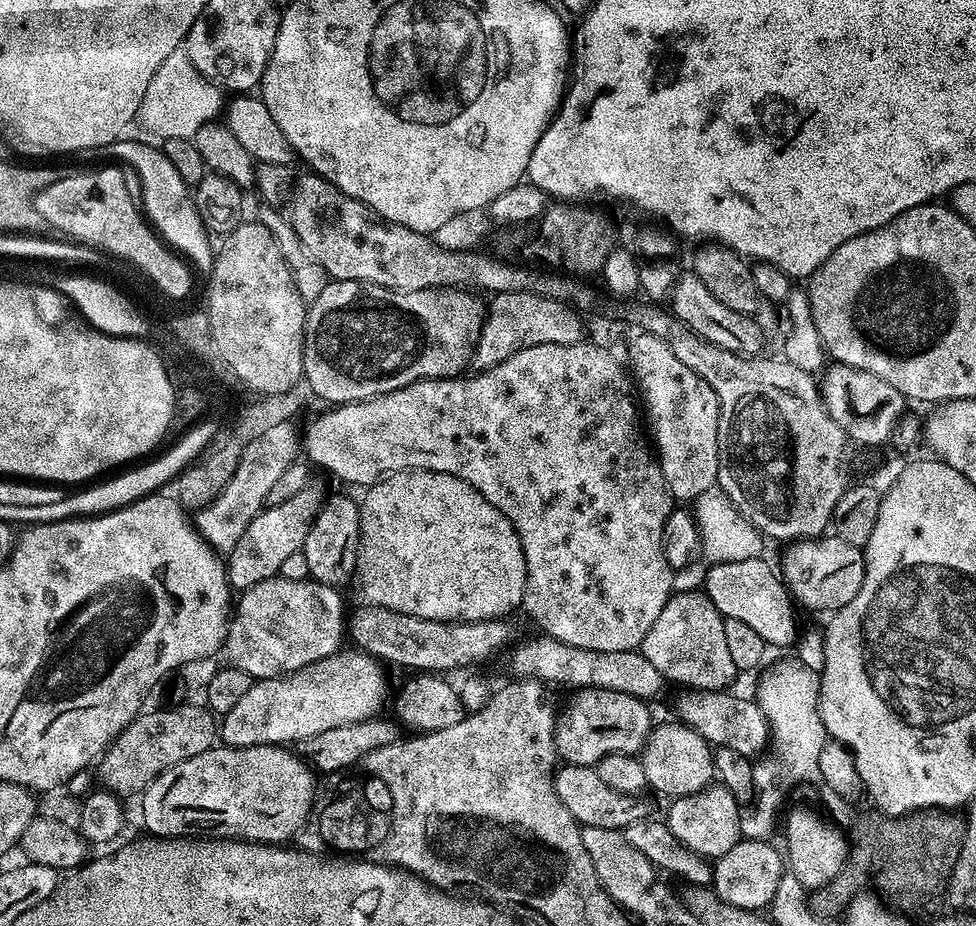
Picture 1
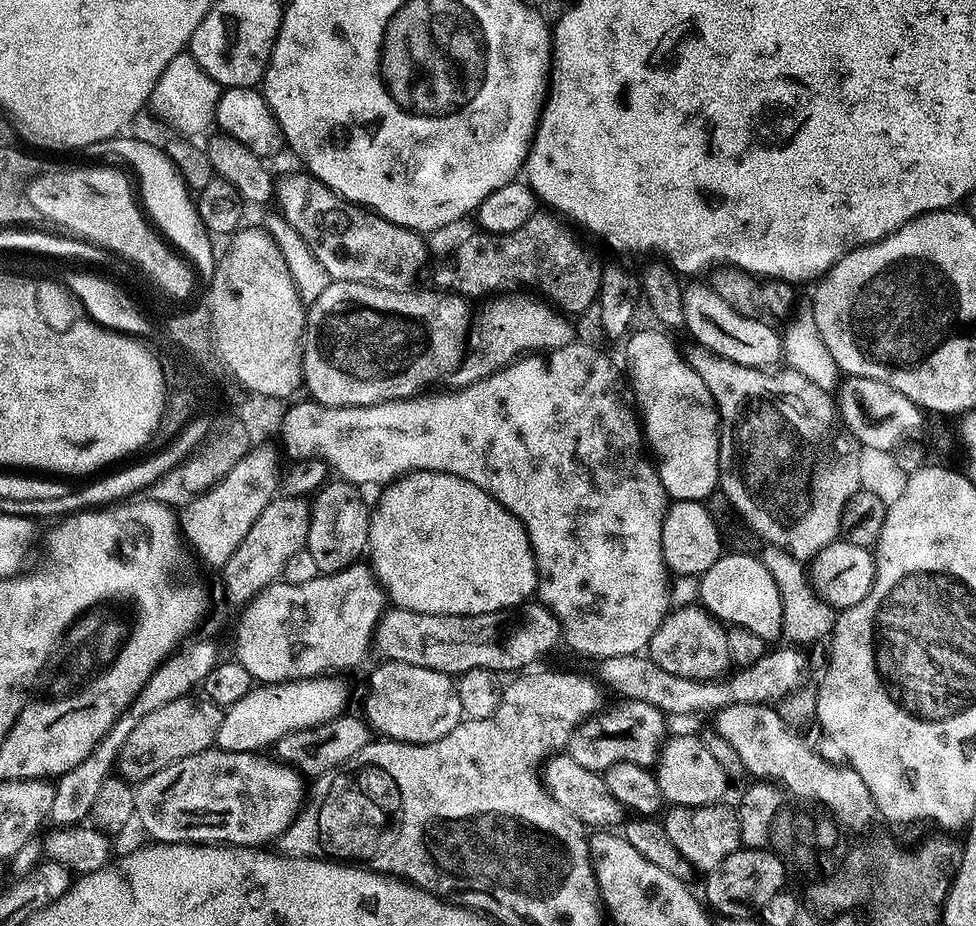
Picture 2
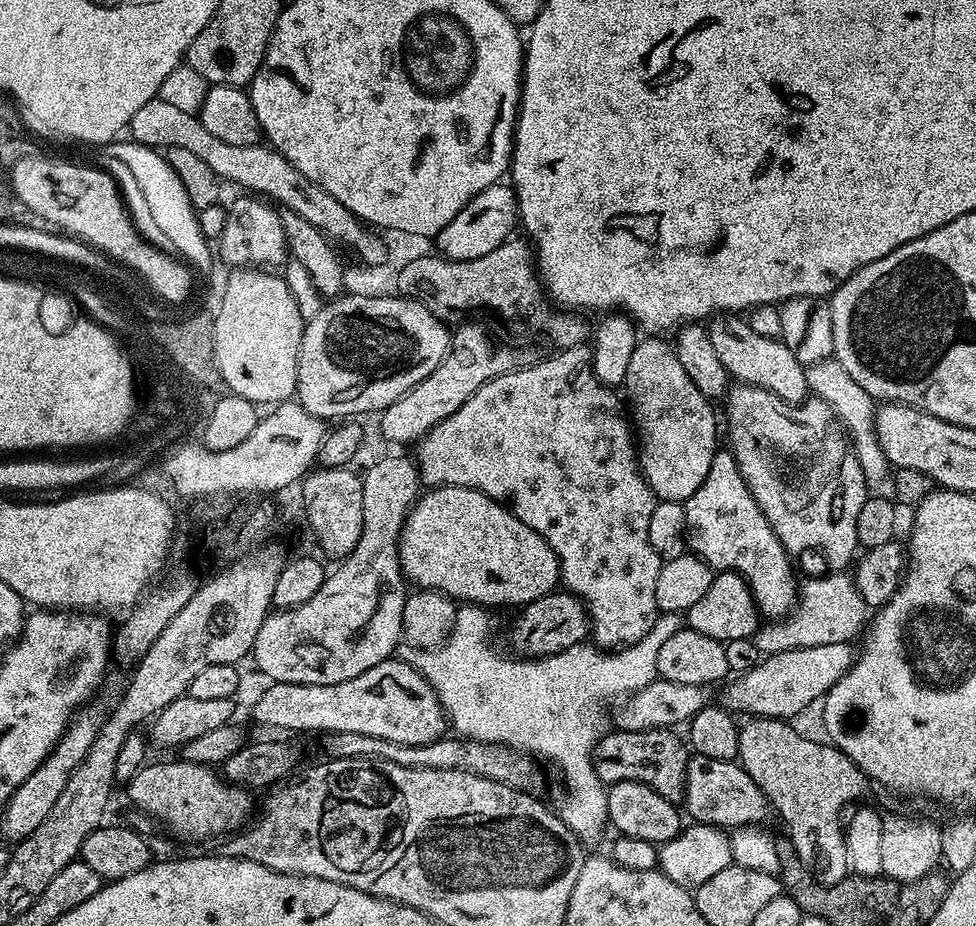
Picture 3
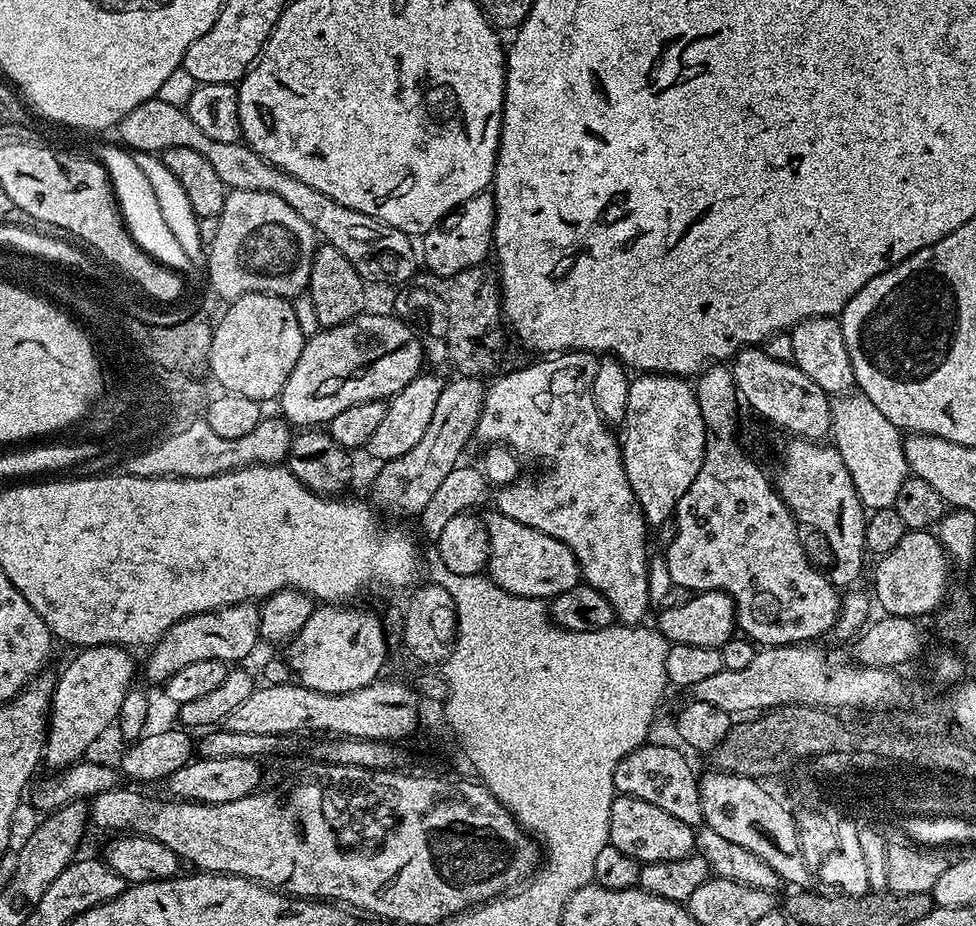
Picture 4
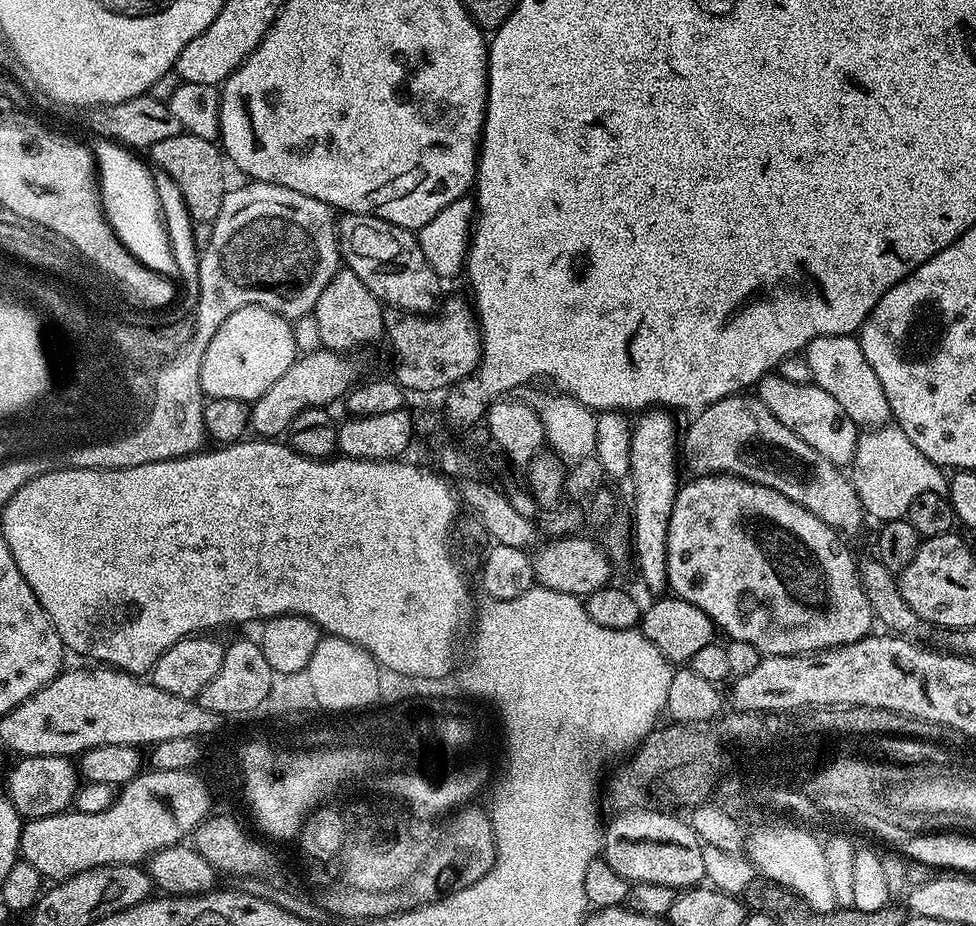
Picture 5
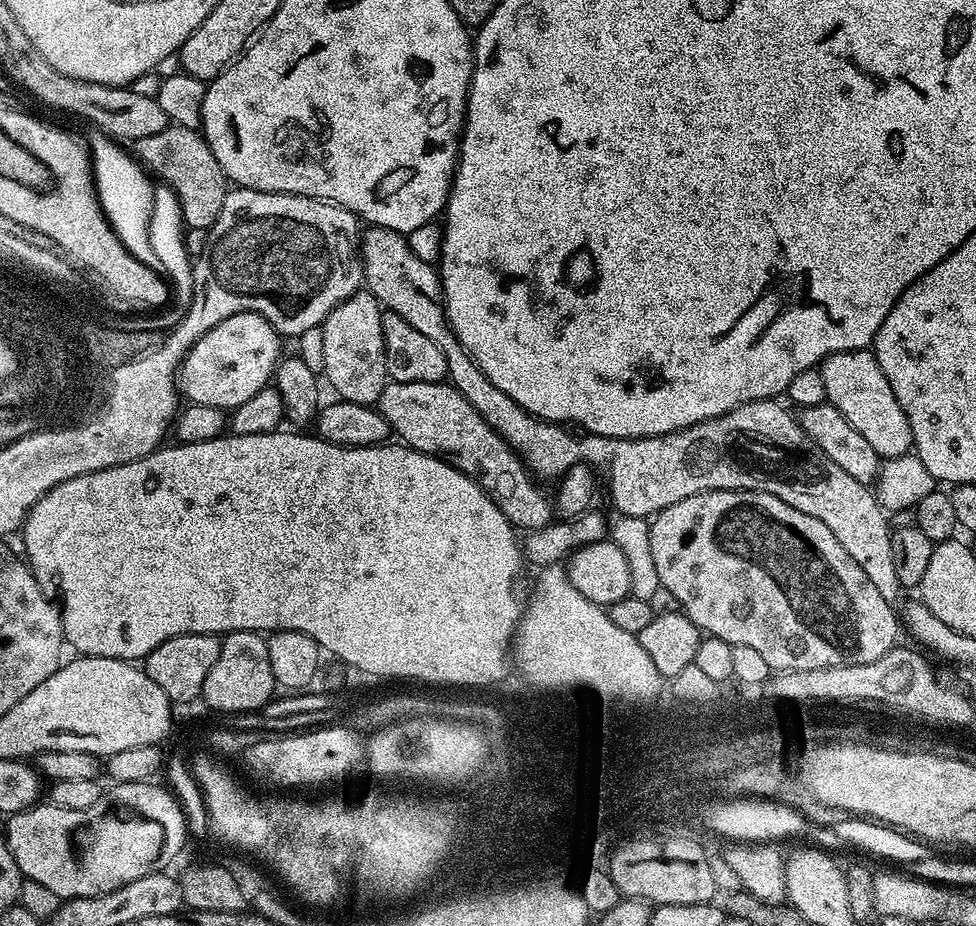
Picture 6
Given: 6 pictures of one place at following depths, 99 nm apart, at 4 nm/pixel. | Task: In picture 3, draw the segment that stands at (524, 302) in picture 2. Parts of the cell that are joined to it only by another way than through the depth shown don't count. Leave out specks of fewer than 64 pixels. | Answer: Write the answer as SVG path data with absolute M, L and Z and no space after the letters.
M464 324L451 333L448 352L437 368L379 413L380 432L392 444L415 445L434 426L450 418L450 414L461 408L487 380L513 372L515 368L529 368L541 356L542 352L536 348L511 348L508 344L495 348L488 341L488 332L482 325Z

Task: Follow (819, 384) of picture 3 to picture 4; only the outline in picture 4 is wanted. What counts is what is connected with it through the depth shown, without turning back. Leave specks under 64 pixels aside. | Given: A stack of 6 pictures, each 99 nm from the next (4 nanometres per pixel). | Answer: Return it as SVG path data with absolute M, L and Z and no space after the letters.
M851 392L832 400L832 442L839 450L846 468L850 471L865 509L876 511L895 505L902 483L910 475L905 458L904 436L899 428L887 421L878 408L859 392Z

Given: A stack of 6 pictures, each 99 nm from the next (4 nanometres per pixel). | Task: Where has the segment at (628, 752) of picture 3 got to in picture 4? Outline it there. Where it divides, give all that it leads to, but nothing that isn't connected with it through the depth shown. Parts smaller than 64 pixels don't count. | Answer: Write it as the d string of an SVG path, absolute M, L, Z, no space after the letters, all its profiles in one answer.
M652 743L641 744L614 766L614 786L617 793L650 802L650 806L658 806L666 810L666 814L674 814L674 818L686 822L686 826L693 830L699 829L704 824L704 815L700 782L697 773L692 773L691 762L678 749L671 748L668 744Z

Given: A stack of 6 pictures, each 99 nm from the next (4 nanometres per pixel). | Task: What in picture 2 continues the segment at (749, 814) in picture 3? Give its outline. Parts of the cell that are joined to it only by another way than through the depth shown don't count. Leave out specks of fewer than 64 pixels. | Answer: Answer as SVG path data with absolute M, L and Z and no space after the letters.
M676 736L667 741L660 751L658 765L654 775L669 805L682 808L701 808L707 804L720 804L728 792L730 777L718 766L714 754L696 736Z

